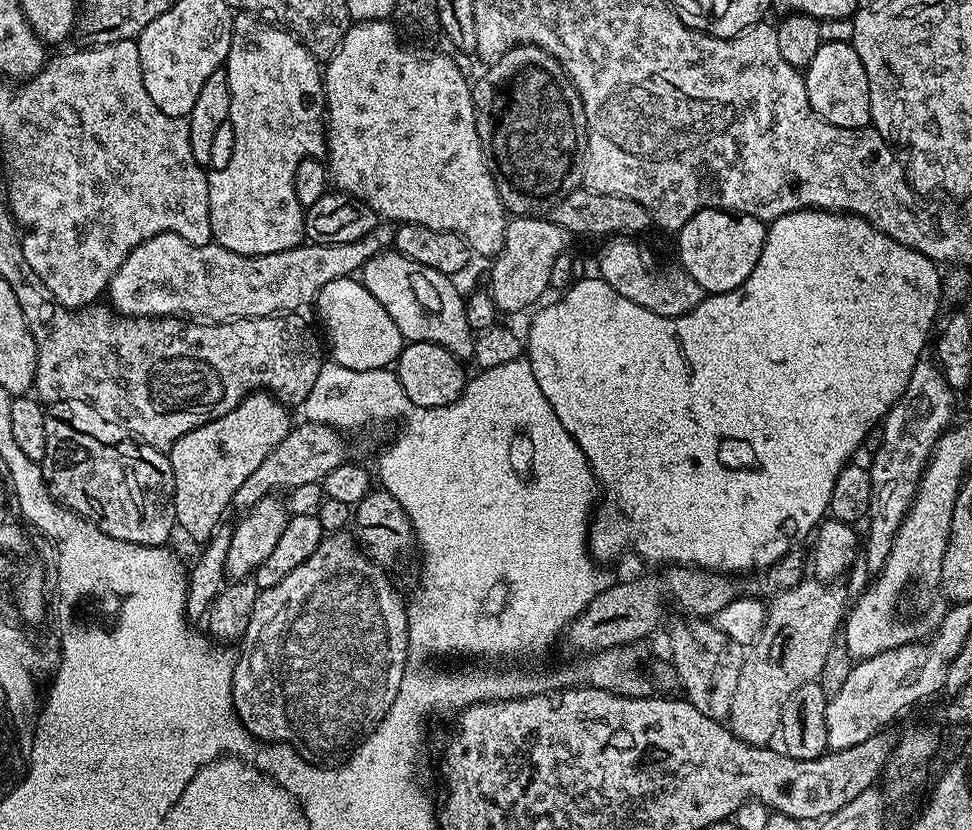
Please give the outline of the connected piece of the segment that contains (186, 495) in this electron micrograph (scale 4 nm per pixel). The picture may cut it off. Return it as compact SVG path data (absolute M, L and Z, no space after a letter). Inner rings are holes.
M252 392L242 402L238 402L238 406L230 410L230 414L214 418L206 422L206 426L198 426L190 430L190 434L182 434L182 438L174 442L167 458L174 470L174 510L181 533L184 531L190 539L200 542L207 542L211 538L212 532L225 519L224 511L232 508L232 499L238 486L242 486L246 477L258 470L258 465L266 459L266 454L270 454L270 450L274 450L274 446L278 446L278 442L282 442L282 438L286 438L286 434L293 428L294 420L288 417L288 412L286 405L276 397L269 396L266 392Z

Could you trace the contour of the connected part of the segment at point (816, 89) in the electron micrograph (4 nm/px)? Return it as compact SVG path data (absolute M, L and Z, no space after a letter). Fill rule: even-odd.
M847 39L831 40L821 44L818 54L814 54L814 62L810 62L803 73L810 106L831 124L835 120L864 120L871 125L870 86L866 70L862 66L862 58L858 58Z

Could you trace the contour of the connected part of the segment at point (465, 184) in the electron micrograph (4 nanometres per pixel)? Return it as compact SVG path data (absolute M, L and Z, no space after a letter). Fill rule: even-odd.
M362 20L353 23L342 38L338 50L326 61L322 72L324 82L324 107L326 109L326 167L331 180L339 191L361 200L366 206L375 210L377 217L388 222L421 224L430 230L442 230L458 234L468 243L477 257L495 258L504 249L504 235L509 217L506 215L504 203L496 189L492 177L492 166L484 154L484 147L478 138L476 129L476 111L472 101L472 84L464 77L464 72L448 56L440 52L432 52L429 56L420 56L416 48L407 48L400 41L401 33L395 23L388 20Z

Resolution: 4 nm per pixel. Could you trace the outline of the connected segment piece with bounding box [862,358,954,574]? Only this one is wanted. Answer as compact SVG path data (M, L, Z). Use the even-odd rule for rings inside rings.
M922 358L910 374L906 390L882 421L882 446L871 453L872 464L867 465L870 474L870 510L866 517L868 540L866 536L862 552L872 574L879 573L880 567L886 562L894 546L894 538L902 522L908 517L928 459L932 456L936 443L953 423L952 396L954 390L946 382L939 364Z

